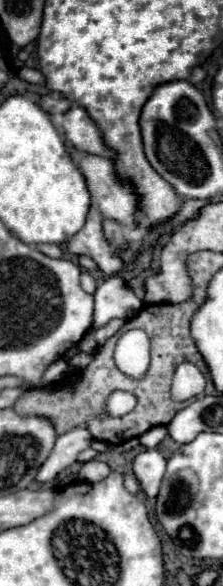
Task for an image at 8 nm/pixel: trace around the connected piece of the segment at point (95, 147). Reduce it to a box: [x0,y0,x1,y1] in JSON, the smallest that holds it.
[61,107,115,157]

